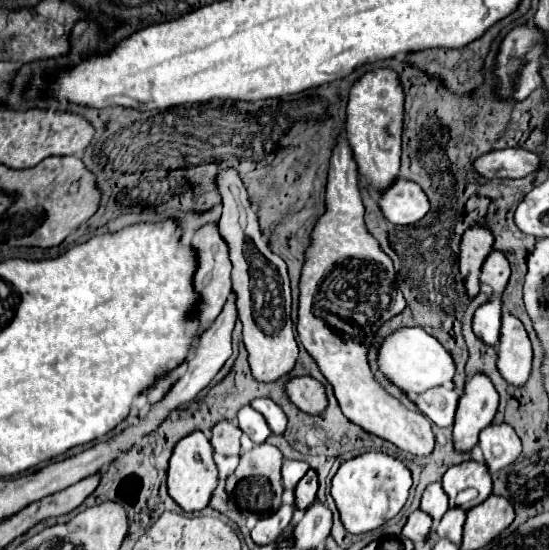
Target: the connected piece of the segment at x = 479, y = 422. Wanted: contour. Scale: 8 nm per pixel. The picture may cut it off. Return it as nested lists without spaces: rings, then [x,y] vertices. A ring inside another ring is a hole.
[[[475,373],[465,381],[465,391],[455,411],[453,439],[459,451],[471,451],[477,445],[483,427],[491,425],[499,407],[499,395],[485,373]]]

